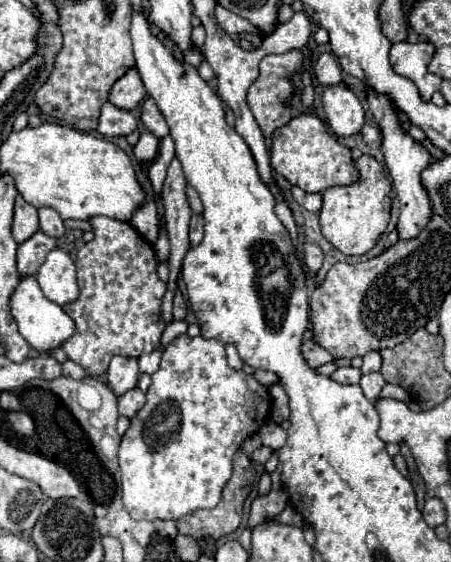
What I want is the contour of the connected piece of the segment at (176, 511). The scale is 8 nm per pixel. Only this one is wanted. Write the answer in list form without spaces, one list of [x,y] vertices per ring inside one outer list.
[[[188,335],[176,337],[164,349],[160,369],[152,375],[152,385],[146,391],[146,405],[130,419],[130,427],[122,435],[122,443],[120,443],[120,451],[118,451],[118,463],[120,463],[120,471],[122,471],[122,489],[124,489],[122,503],[124,503],[126,511],[130,513],[130,517],[132,519],[148,519],[148,521],[154,521],[154,519],[180,519],[180,517],[188,515],[188,511],[216,507],[216,503],[222,497],[224,485],[232,477],[232,457],[234,457],[234,453],[238,451],[240,443],[246,437],[258,433],[262,423],[268,419],[268,411],[270,411],[270,395],[268,395],[266,387],[262,383],[258,383],[254,379],[254,375],[246,375],[244,371],[236,371],[226,363],[224,343],[220,343],[218,339],[204,339],[204,337],[188,337]]]

